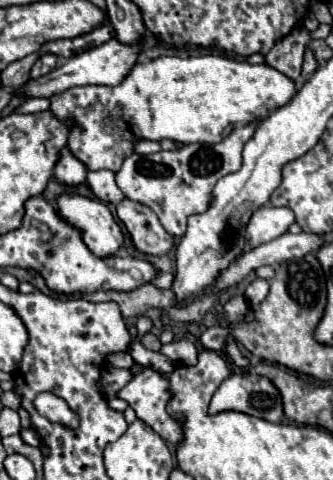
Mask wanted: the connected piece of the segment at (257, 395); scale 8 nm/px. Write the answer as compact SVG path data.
M251 372L231 374L213 394L209 414L243 412L267 422L283 422L283 404L277 388Z

